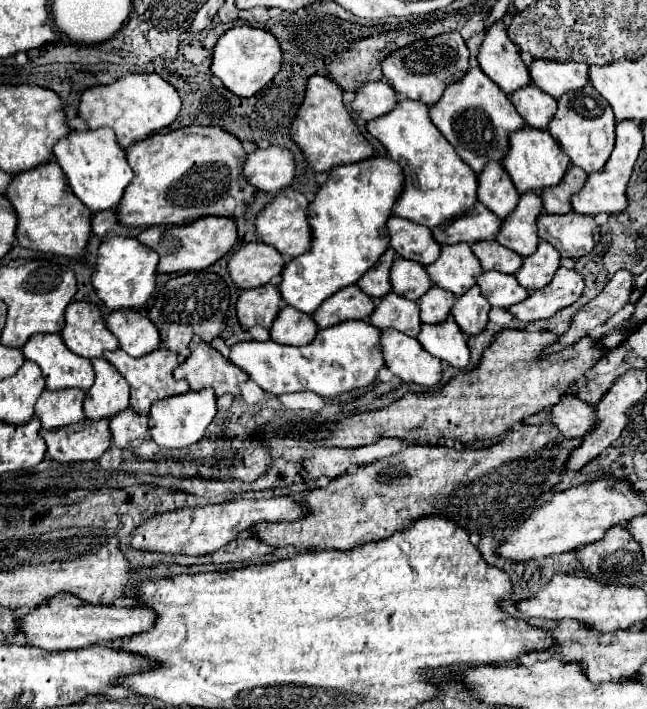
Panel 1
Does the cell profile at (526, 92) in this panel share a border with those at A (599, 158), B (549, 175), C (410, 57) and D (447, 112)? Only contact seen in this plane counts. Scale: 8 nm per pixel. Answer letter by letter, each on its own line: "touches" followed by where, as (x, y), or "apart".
A: touches (552, 114)
B: touches (535, 127)
C: apart
D: touches (515, 109)

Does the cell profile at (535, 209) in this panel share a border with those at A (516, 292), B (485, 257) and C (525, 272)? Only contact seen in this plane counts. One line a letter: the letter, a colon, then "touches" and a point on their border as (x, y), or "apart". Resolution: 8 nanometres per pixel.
A: apart
B: touches (508, 248)
C: touches (533, 251)

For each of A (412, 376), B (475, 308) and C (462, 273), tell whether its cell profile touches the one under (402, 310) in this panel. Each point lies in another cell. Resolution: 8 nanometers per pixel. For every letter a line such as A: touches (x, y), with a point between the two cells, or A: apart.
A: touches (399, 332)
B: apart
C: apart

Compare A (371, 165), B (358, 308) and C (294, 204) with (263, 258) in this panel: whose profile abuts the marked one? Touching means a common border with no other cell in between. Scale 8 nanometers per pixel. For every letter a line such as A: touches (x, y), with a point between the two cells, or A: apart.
A: touches (281, 271)
B: apart
C: touches (275, 249)

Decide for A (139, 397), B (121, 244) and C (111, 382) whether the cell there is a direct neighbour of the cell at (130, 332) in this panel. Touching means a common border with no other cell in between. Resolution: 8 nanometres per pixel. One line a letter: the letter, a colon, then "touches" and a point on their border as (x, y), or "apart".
A: touches (138, 356)
B: touches (125, 309)
C: apart

